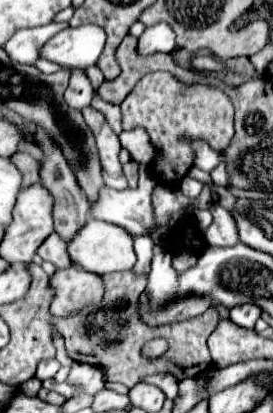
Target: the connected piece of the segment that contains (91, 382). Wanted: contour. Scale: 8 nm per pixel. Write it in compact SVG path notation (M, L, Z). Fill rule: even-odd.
M74 361L66 383L81 386L84 391L89 390L89 395L94 397L104 387L105 381L98 367Z

